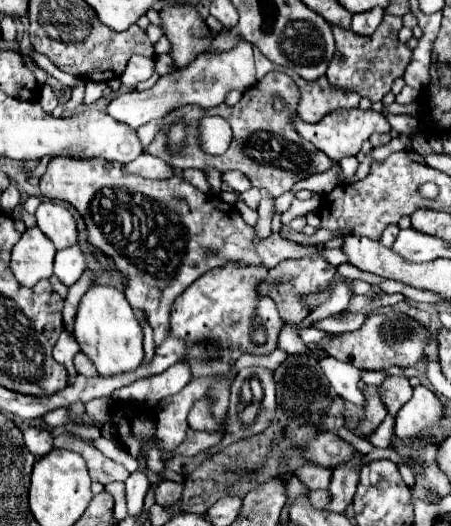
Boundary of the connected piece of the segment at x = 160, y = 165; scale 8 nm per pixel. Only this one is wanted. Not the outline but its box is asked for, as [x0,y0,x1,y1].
[124,153,176,179]

